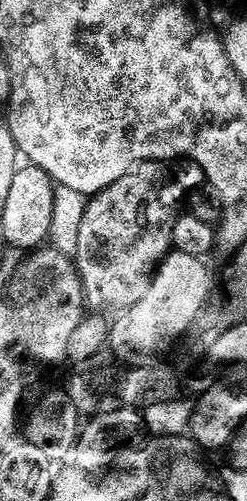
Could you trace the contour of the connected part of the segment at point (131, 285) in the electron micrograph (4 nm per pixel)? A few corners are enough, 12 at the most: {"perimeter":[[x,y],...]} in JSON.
{"perimeter":[[158,159],[88,199],[73,259],[92,313],[144,297],[185,189]]}

